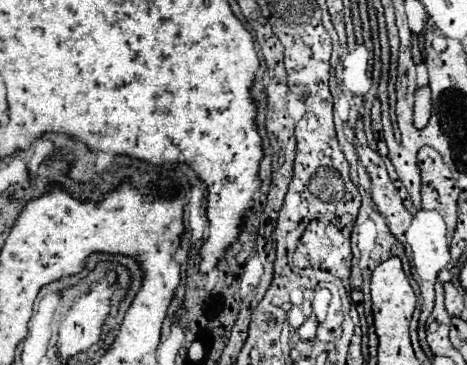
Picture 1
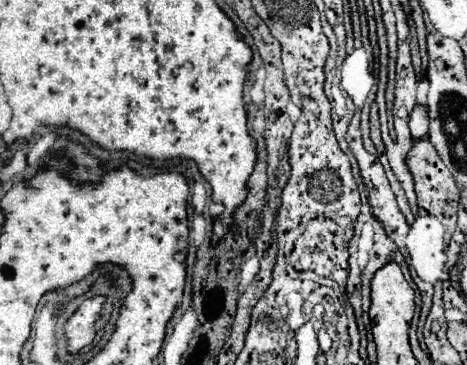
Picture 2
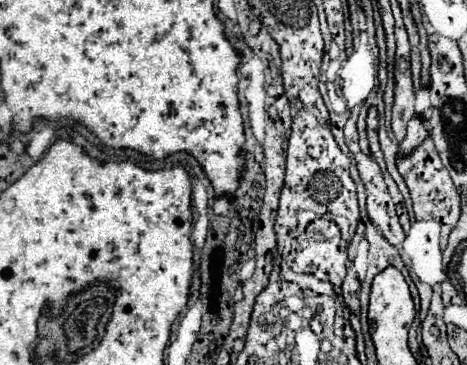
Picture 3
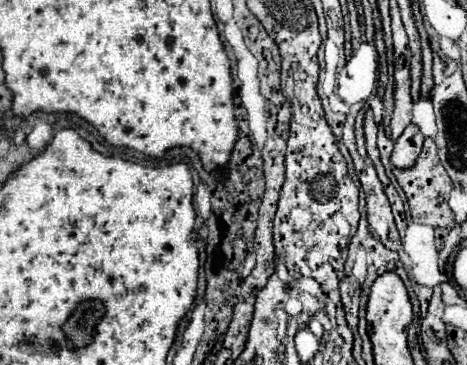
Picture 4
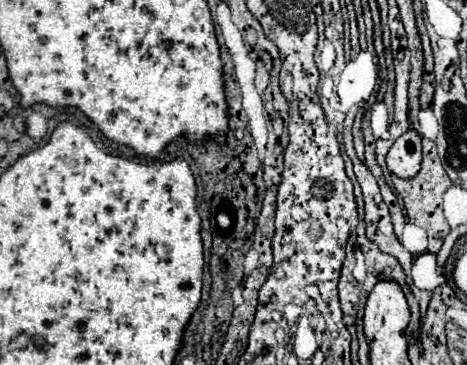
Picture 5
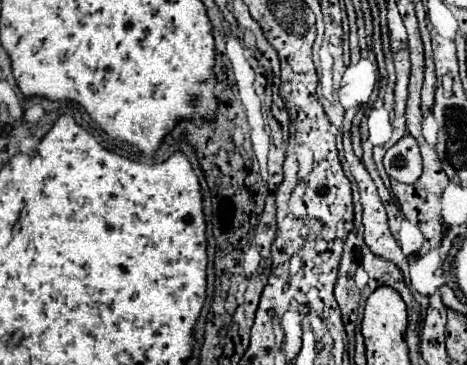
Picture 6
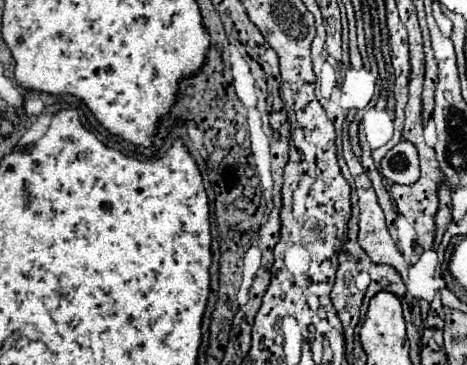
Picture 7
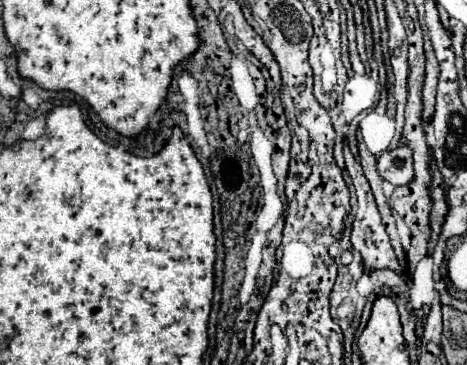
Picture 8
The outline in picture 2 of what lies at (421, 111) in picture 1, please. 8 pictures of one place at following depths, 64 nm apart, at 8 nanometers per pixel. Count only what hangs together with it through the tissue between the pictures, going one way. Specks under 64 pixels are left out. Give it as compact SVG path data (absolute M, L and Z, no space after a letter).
M424 106L414 108L414 112L410 116L410 134L412 134L414 140L428 134L428 114L426 114Z

